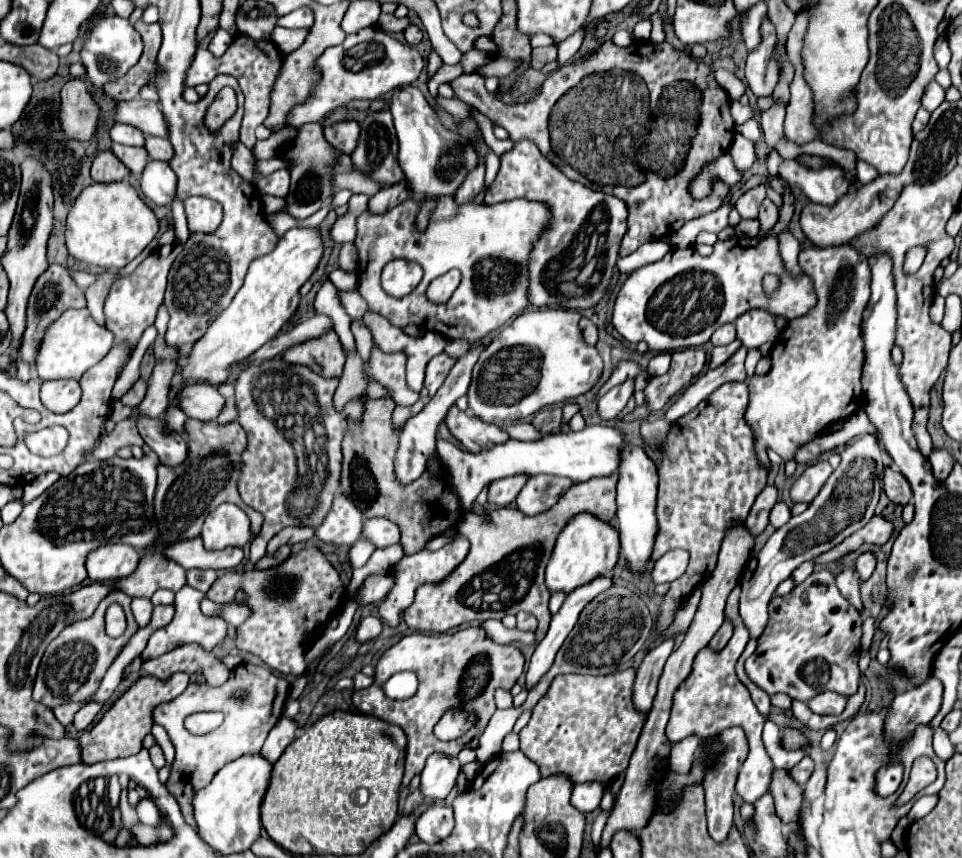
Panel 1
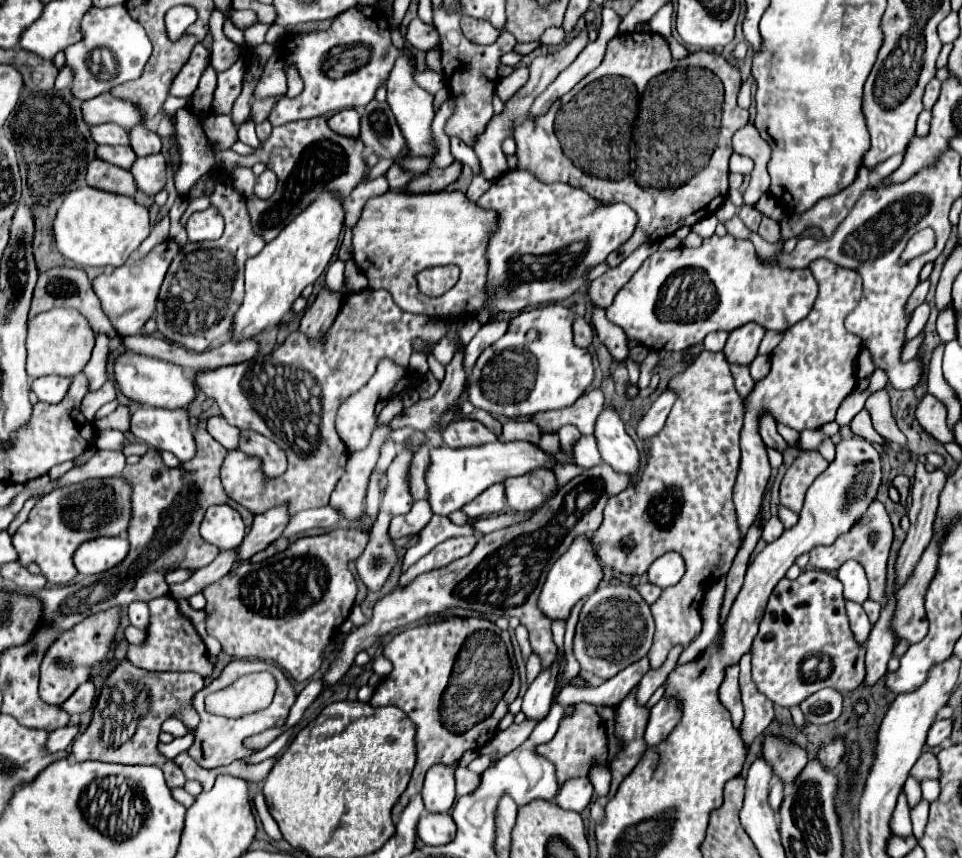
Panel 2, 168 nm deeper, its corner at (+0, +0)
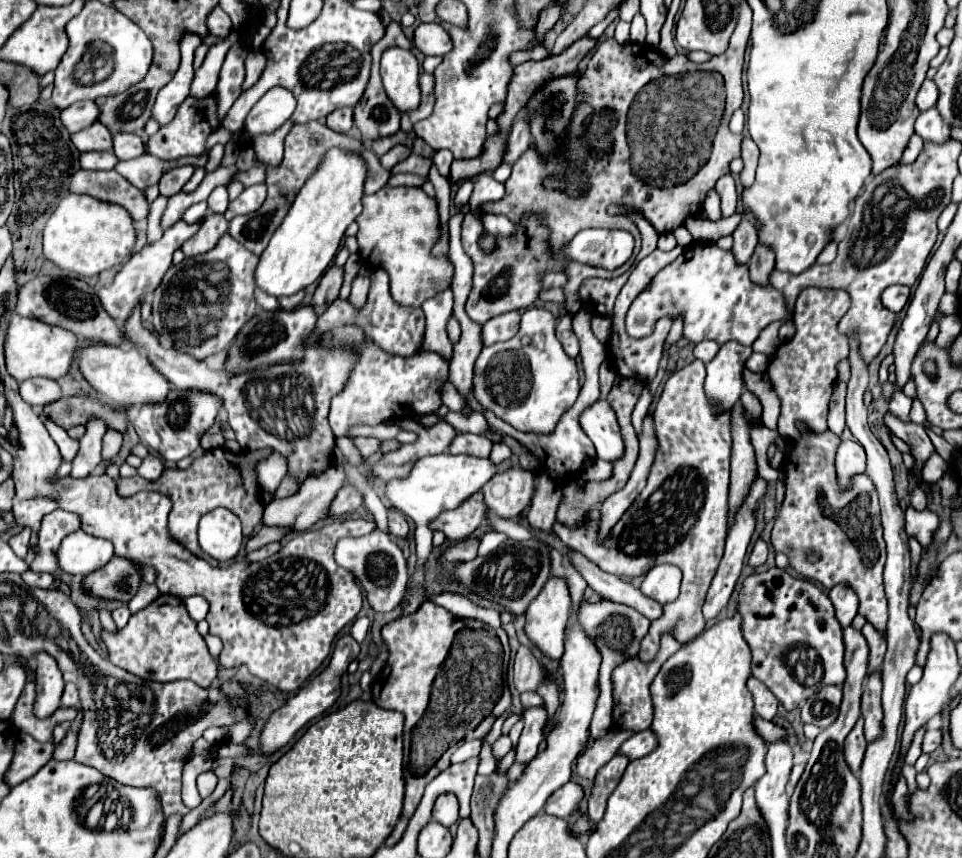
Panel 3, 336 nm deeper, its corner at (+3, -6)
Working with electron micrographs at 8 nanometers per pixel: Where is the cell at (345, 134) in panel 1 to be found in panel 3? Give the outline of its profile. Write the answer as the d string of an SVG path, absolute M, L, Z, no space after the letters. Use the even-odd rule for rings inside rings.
M339 108L333 110L327 116L327 126L337 130L337 132L349 132L353 126L353 110L351 108Z

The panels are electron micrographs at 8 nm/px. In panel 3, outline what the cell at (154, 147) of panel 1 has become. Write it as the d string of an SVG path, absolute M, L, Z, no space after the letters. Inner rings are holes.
M115 134L113 152L119 160L131 160L145 154L145 146L137 134Z

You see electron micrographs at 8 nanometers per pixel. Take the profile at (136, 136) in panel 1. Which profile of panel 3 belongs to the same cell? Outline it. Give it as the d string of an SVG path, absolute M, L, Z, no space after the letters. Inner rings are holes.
M93 122L89 128L83 128L71 136L71 142L79 152L89 150L111 150L113 148L113 136L101 122Z

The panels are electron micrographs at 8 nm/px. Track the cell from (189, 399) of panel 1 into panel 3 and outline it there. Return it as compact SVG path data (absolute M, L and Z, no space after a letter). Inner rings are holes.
M87 344L79 348L79 372L89 382L93 390L103 394L107 400L123 406L139 406L145 402L161 402L169 392L169 382L149 366L147 358L135 348L123 350L121 346L111 344Z

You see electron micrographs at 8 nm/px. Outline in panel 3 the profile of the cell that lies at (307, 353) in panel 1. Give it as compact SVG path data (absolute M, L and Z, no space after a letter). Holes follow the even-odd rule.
M329 266L329 270L321 276L317 290L313 294L313 304L317 306L317 314L323 314L325 308L339 296L343 284L343 268L339 266Z

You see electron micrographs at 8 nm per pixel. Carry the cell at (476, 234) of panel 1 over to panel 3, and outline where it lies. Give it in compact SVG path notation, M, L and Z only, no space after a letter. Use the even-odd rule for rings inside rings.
M383 186L363 198L363 212L355 220L359 224L359 254L369 270L385 268L391 278L391 296L401 306L421 306L425 298L451 286L453 266L449 258L433 258L431 248L437 240L439 214L435 198L429 198L415 186Z

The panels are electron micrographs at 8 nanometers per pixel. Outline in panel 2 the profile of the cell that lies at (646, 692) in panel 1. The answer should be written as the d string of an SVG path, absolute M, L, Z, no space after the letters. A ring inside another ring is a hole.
M636 686L626 694L626 698L618 704L618 714L616 714L616 728L618 728L618 736L622 736L624 740L624 752L620 752L620 756L616 756L616 760L612 760L612 786L608 796L598 798L592 806L592 820L596 824L600 824L604 820L604 808L606 804L614 798L620 782L636 768L636 764L642 760L644 752L646 752L646 742L644 742L644 730L646 730L646 722L648 722L648 708L638 704L636 700Z

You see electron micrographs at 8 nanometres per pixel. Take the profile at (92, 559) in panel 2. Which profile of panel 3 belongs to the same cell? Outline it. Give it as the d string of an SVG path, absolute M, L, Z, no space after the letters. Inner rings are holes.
M83 530L69 534L57 550L59 568L69 574L89 574L113 558L113 544Z

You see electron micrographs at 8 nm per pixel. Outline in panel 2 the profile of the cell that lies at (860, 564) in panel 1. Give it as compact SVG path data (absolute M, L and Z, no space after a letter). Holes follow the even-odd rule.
M848 560L838 570L838 580L844 584L844 598L864 604L868 600L868 578L856 560Z

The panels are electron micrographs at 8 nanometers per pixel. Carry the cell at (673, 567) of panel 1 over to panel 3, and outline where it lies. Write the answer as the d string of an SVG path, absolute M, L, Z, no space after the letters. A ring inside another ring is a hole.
M661 564L647 572L641 584L641 592L659 604L669 604L677 600L679 586L681 586L681 570L673 564Z

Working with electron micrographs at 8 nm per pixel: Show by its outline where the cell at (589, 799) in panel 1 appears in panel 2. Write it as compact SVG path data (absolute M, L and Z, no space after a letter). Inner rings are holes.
M568 780L568 784L564 784L556 796L556 804L564 810L574 810L574 812L582 812L590 800L592 800L592 784L590 780Z

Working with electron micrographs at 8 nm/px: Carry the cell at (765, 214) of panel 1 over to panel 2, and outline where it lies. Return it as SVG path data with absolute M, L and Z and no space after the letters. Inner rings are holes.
M764 216L762 222L760 222L760 228L758 228L758 234L760 234L764 240L768 240L768 242L778 242L778 238L780 238L780 226L778 226L778 222L774 222L772 218Z

